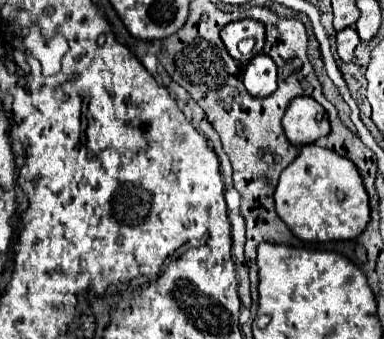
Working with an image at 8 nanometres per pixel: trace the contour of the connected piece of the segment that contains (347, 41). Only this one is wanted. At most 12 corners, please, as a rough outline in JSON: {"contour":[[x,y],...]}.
{"contour":[[353,27],[337,33],[337,55],[341,61],[353,59],[359,35]]}

